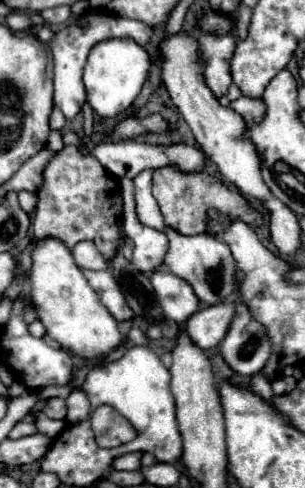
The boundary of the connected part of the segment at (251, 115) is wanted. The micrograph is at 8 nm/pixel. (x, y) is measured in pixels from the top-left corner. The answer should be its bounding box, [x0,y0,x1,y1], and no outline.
[230,98,264,124]

